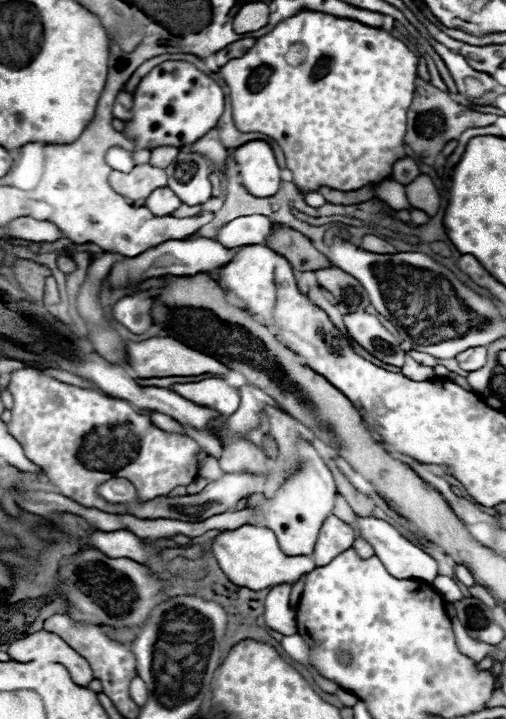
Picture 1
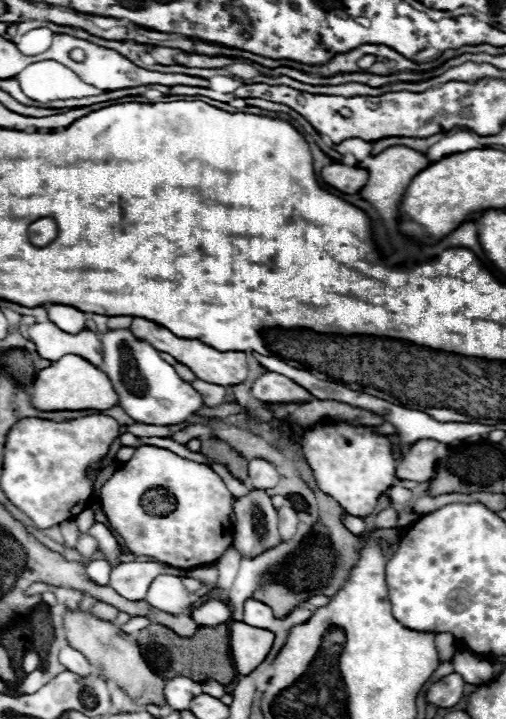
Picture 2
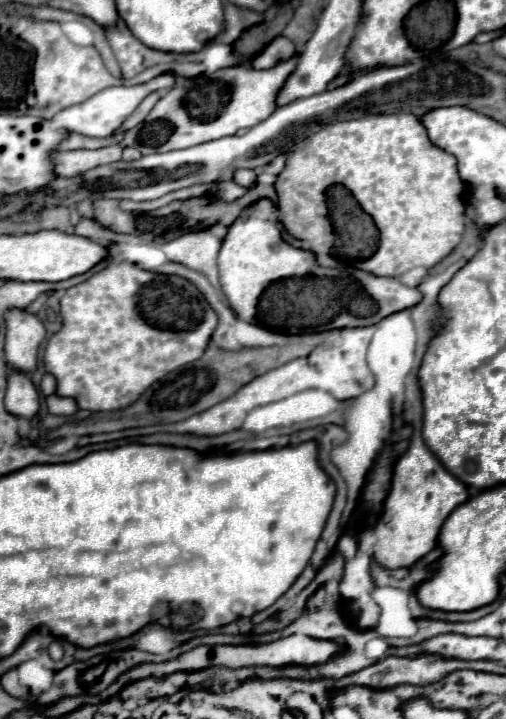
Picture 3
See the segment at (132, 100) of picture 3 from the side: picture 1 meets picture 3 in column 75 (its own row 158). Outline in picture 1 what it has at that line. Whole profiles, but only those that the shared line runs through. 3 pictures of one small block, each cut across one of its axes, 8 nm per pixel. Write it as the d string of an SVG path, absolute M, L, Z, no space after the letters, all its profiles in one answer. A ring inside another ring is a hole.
M110 148L106 152L106 164L112 170L122 170L122 172L130 172L134 168L134 160L132 160L132 152L124 150L124 148Z

